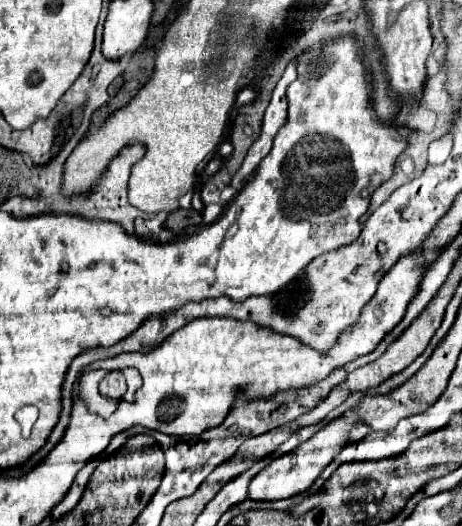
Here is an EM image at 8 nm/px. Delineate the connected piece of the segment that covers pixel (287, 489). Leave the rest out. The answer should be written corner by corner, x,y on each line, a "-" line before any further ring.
324,460
324,462
318,462
316,466
314,462
310,462
300,470
290,468
280,476
268,476
268,472
262,470
252,478
248,496
254,500
280,500
280,498
290,498
294,494
300,494
314,484
314,480
322,474
328,462
330,460

